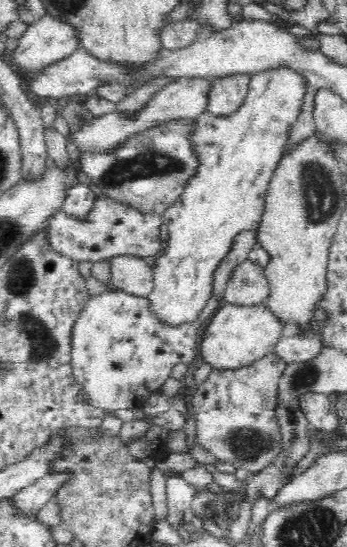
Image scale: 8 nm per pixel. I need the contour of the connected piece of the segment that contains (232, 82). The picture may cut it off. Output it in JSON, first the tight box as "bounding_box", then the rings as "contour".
{"bounding_box":[206,74,249,117],"contour":[[[248,74],[214,77],[206,112],[214,115],[214,117],[234,115],[246,98],[249,89],[248,84]]]}

